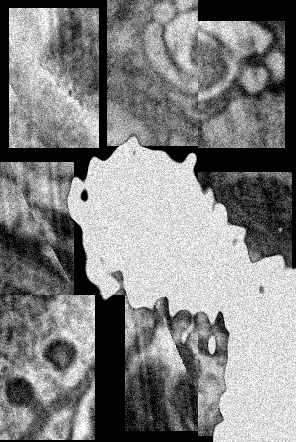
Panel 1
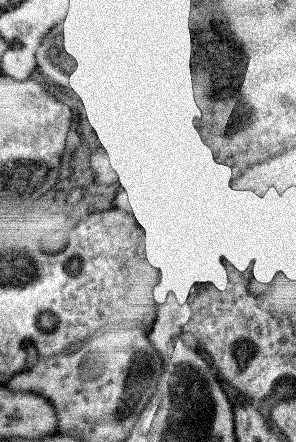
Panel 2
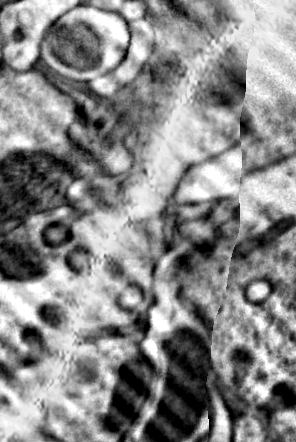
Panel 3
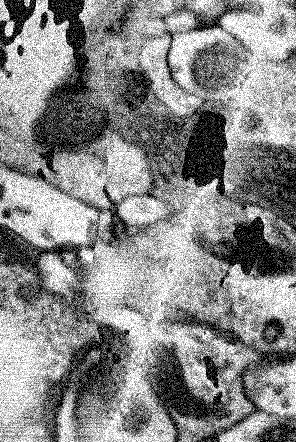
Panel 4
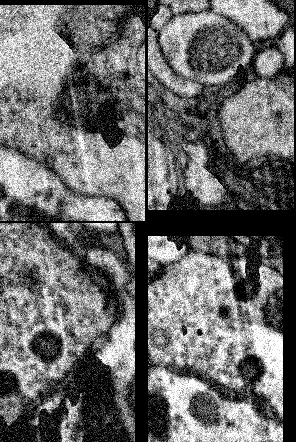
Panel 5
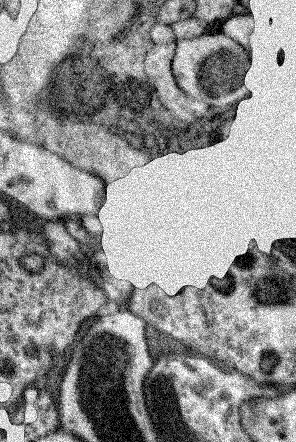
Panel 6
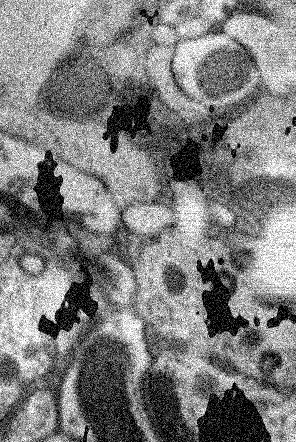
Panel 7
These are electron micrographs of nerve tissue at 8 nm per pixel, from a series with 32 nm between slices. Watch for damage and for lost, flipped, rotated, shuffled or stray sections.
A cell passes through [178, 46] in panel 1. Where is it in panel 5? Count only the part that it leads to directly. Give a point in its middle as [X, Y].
[202, 47]

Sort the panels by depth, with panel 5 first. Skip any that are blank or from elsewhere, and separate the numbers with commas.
5, 1, 2, 3, 7, 6, 4

